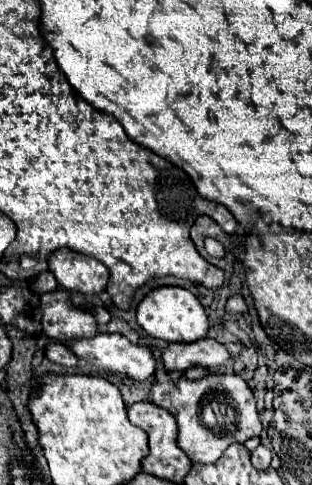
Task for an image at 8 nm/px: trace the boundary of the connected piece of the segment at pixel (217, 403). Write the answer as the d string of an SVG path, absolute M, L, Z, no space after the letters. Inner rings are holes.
M154 346L149 348L157 361L157 369L148 401L168 409L176 417L178 445L192 459L192 463L214 463L220 459L228 445L244 443L246 439L258 437L262 433L256 399L240 375L216 371L196 381L184 377L170 379L170 375L163 370L161 351Z

